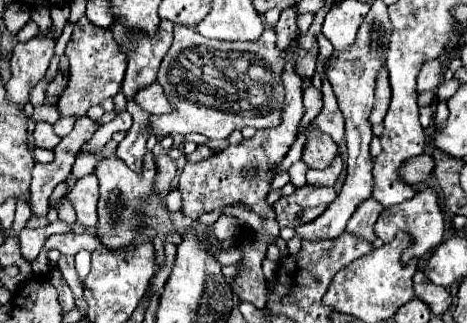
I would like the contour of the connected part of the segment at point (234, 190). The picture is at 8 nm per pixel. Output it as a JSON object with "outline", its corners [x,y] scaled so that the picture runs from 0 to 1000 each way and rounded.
{"outline":[[[638,124],[625,130],[625,142],[612,161],[612,192],[604,217],[604,260],[608,260],[608,334],[604,334],[604,372],[600,390],[578,402],[552,402],[540,427],[522,427],[505,452],[488,452],[475,471],[454,477],[441,495],[428,495],[420,508],[398,508],[381,582],[390,594],[390,644],[385,656],[398,675],[424,675],[441,656],[458,656],[467,644],[480,644],[501,625],[527,632],[540,656],[561,669],[565,681],[587,681],[587,650],[570,625],[570,601],[578,594],[578,563],[591,539],[591,520],[600,514],[604,489],[621,464],[625,440],[634,433],[638,384],[651,359],[651,322],[647,322],[647,235],[634,223],[634,180],[638,180]]]}

